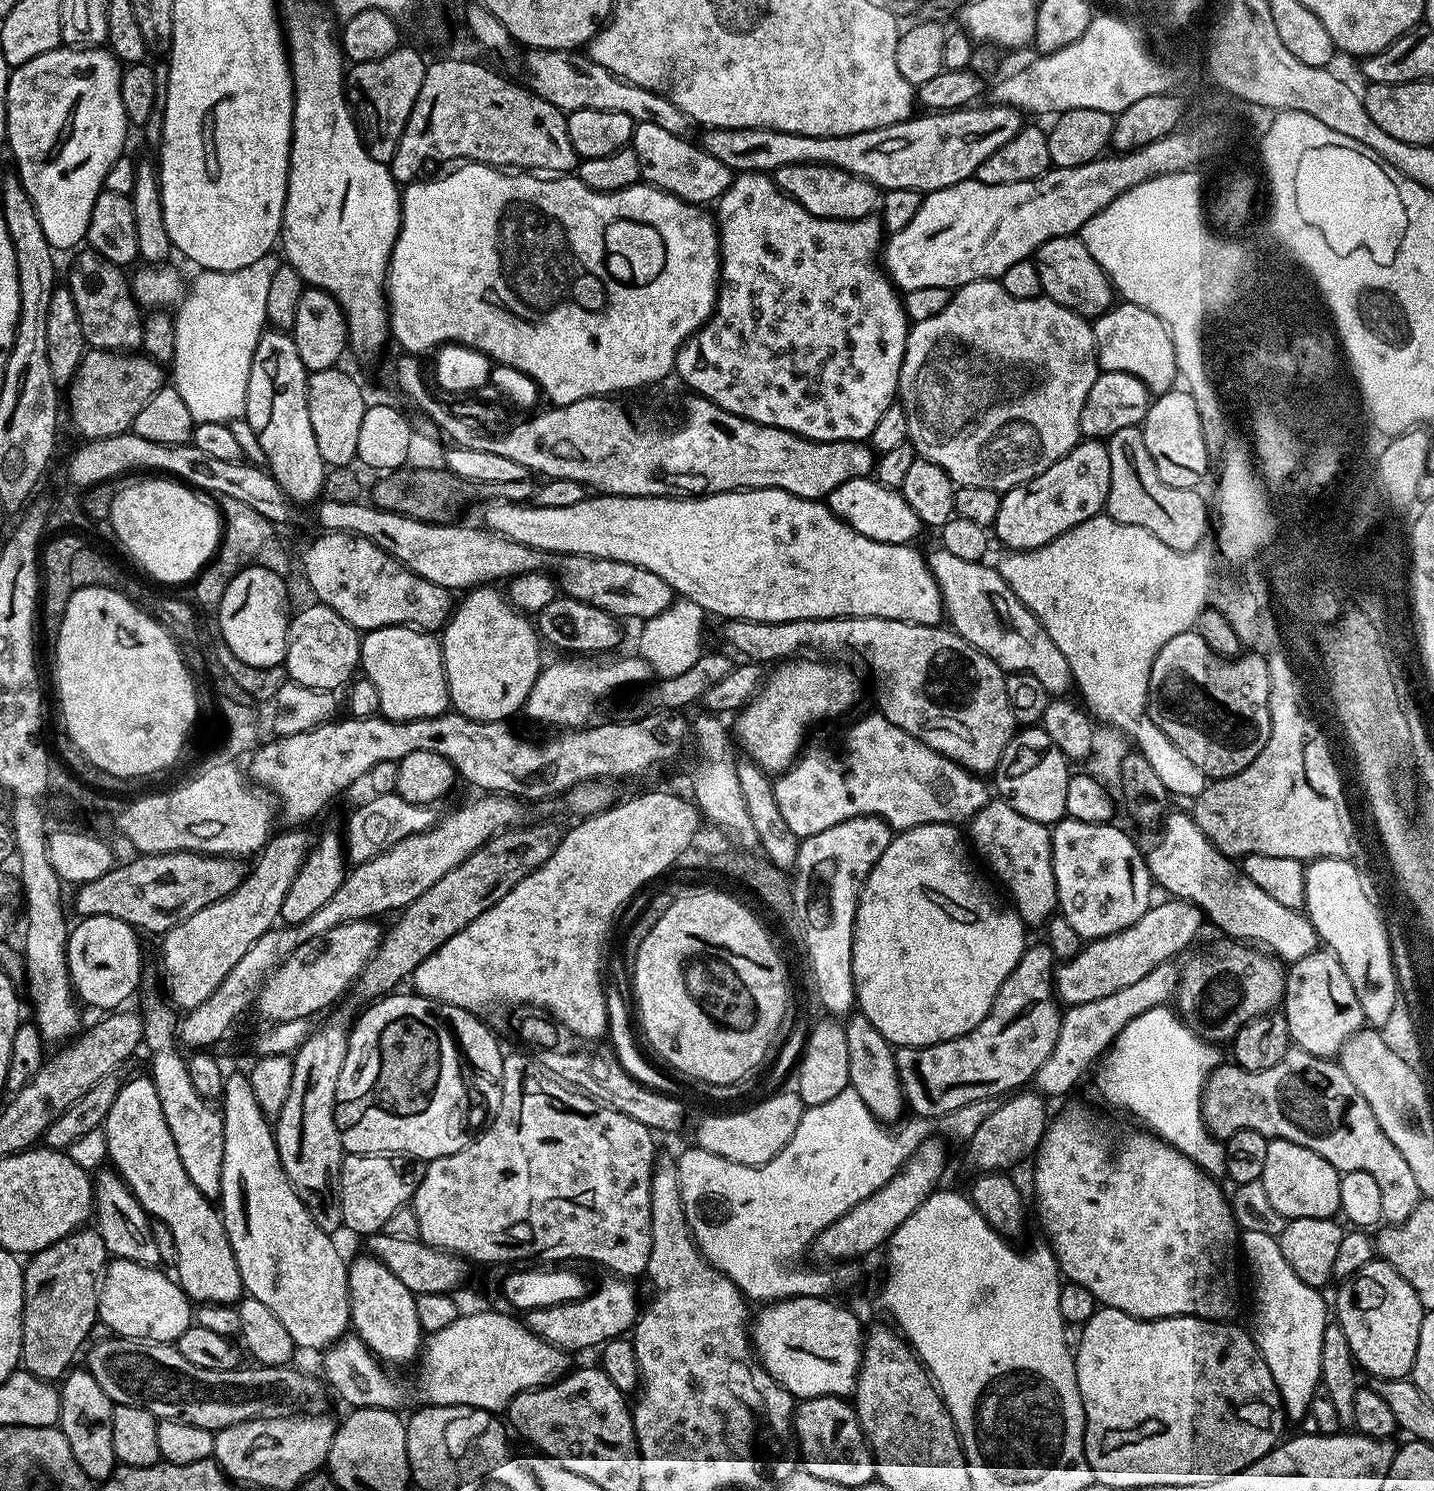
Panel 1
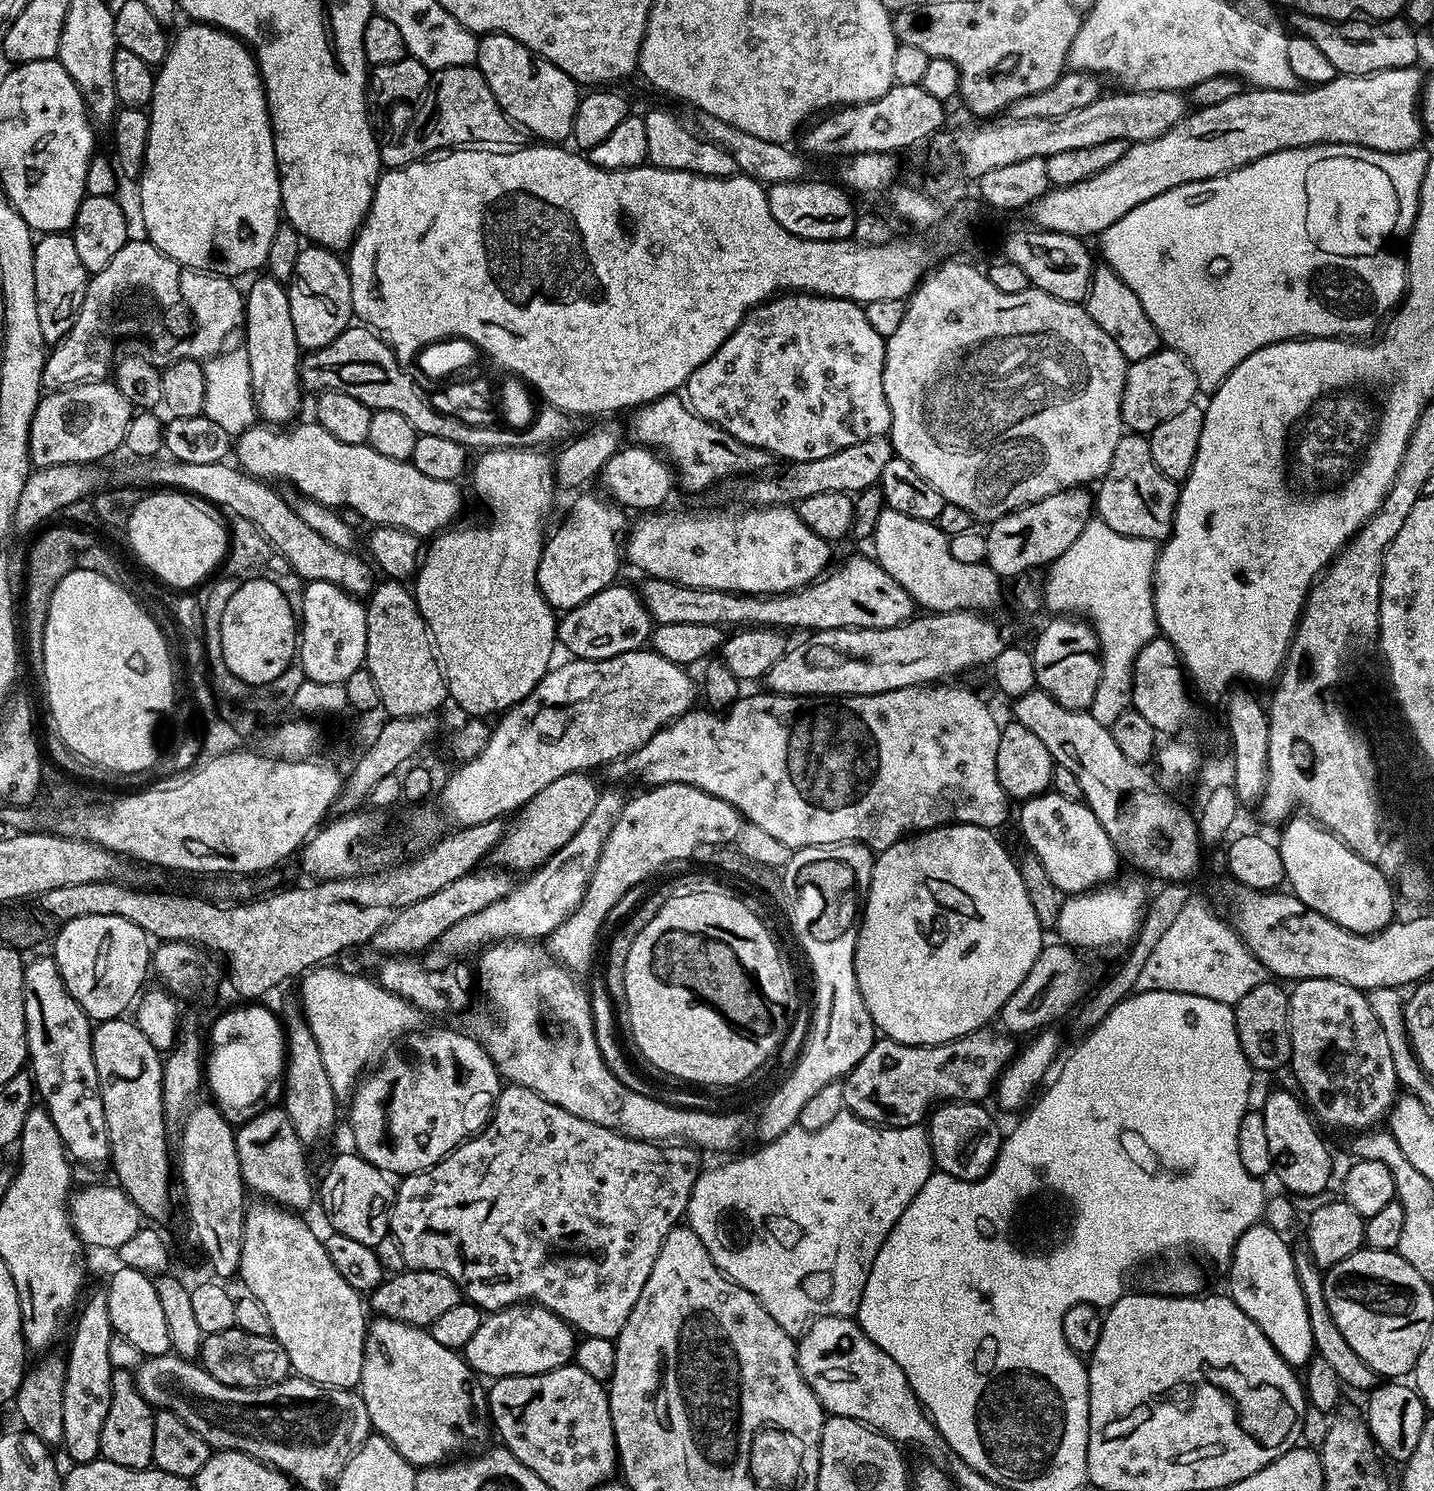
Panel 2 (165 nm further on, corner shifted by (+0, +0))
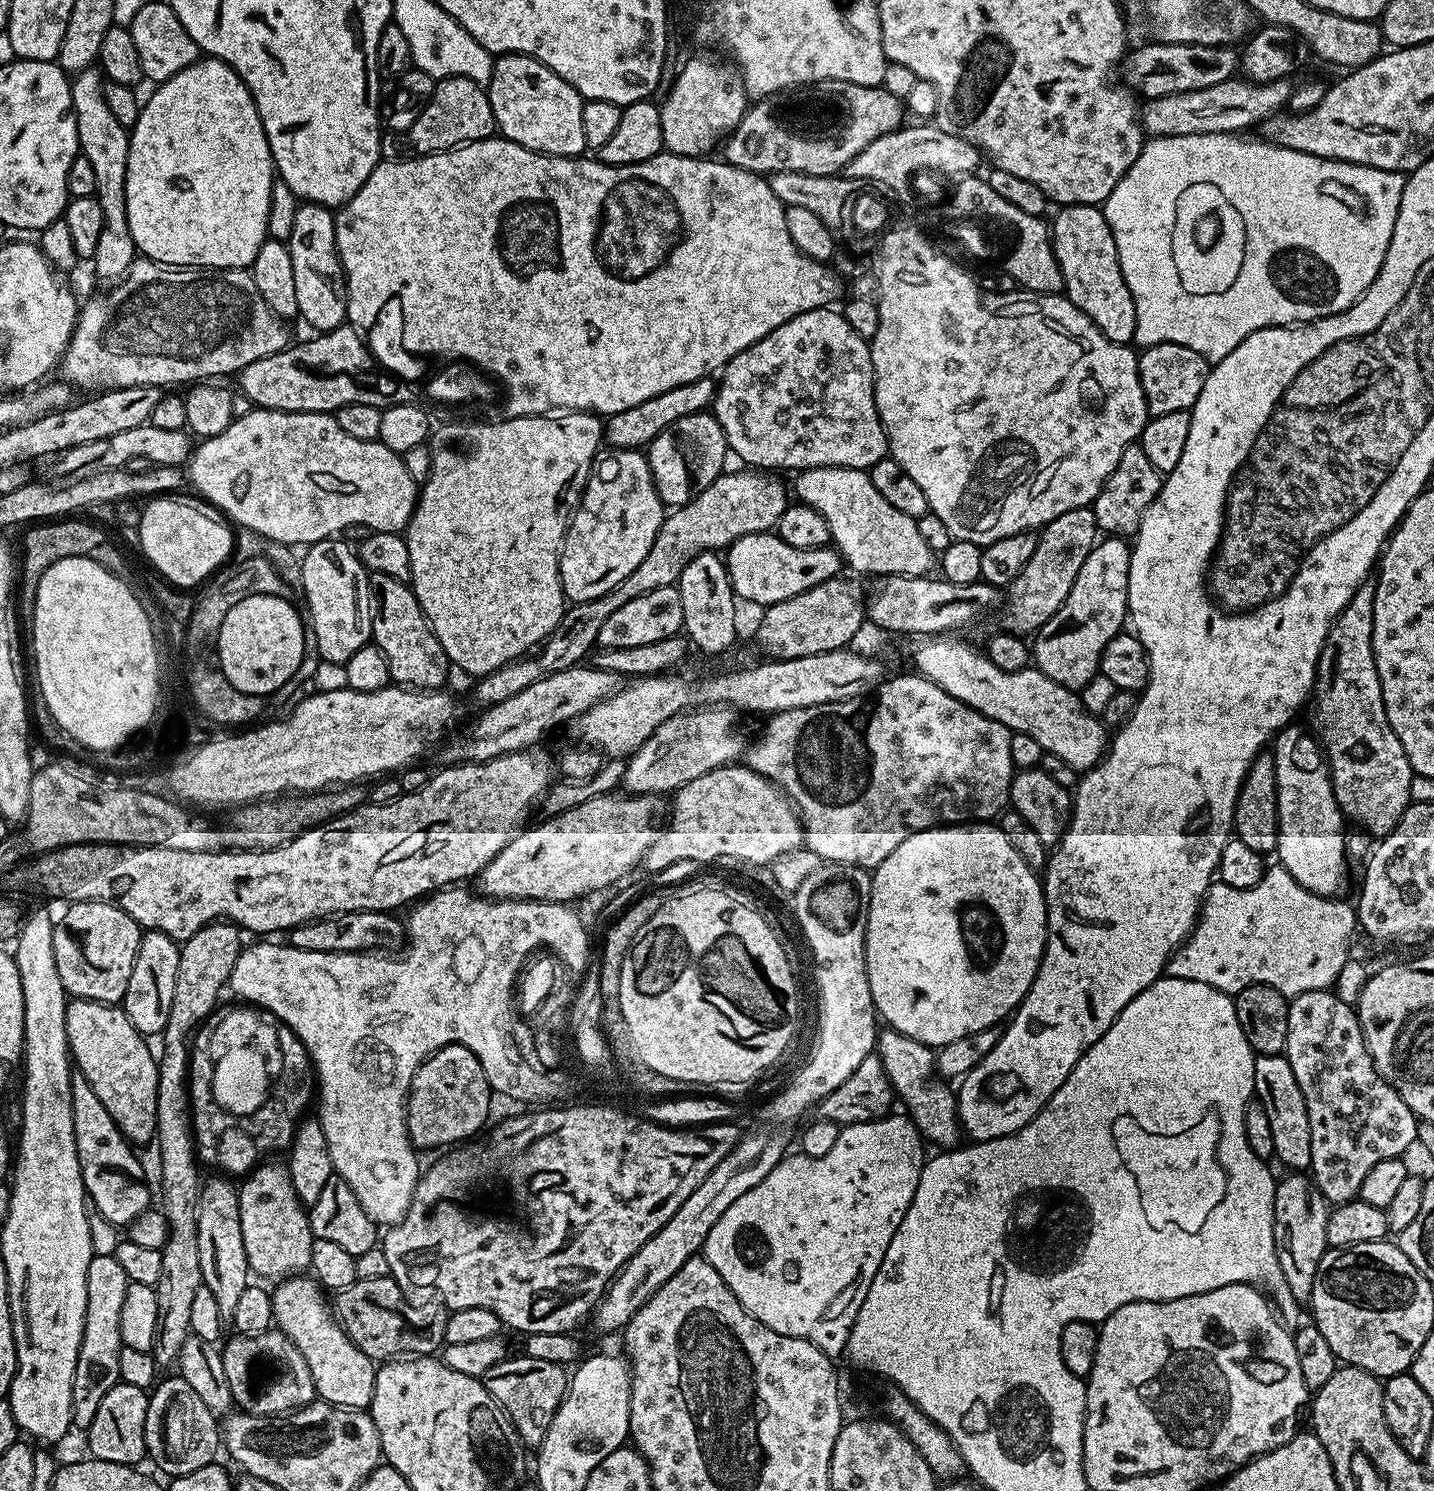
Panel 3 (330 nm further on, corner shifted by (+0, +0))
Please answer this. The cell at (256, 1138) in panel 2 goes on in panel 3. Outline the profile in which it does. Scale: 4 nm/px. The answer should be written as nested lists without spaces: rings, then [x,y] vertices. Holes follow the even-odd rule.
[[[261,1163],[243,1177],[244,1185],[239,1185],[240,1221],[242,1222],[242,1246],[246,1250],[248,1267],[253,1273],[265,1276],[271,1282],[279,1282],[289,1274],[300,1274],[312,1263],[312,1221],[309,1209],[294,1192],[294,1182],[283,1163]]]

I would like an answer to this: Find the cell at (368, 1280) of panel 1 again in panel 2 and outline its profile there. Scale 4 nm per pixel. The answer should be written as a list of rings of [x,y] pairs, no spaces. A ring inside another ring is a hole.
[[[376,1318],[373,1321],[368,1324],[368,1335],[364,1338],[364,1361],[362,1362],[362,1374],[360,1375],[360,1383],[358,1385],[360,1397],[366,1402],[366,1410],[368,1411],[368,1417],[370,1418],[373,1429],[379,1435],[389,1440],[394,1446],[394,1450],[398,1450],[398,1454],[402,1454],[402,1458],[406,1458],[417,1469],[451,1461],[455,1457],[452,1455],[455,1452],[462,1451],[467,1444],[476,1444],[479,1440],[486,1439],[488,1428],[490,1432],[490,1424],[486,1419],[486,1408],[482,1403],[481,1393],[479,1396],[476,1393],[475,1386],[472,1385],[474,1373],[468,1367],[468,1361],[464,1359],[463,1355],[455,1348],[442,1346],[442,1342],[434,1342],[431,1331],[425,1330],[423,1327],[414,1324],[403,1324],[397,1320],[386,1320],[383,1318]]]

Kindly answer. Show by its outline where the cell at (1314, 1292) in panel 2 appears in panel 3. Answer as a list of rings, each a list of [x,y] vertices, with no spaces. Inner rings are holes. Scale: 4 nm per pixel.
[[[1284,1174],[1276,1181],[1276,1193],[1274,1194],[1274,1246],[1278,1254],[1278,1266],[1282,1266],[1282,1278],[1286,1278],[1286,1286],[1290,1294],[1301,1302],[1311,1301],[1312,1287],[1314,1286],[1314,1274],[1318,1274],[1318,1262],[1322,1262],[1324,1253],[1328,1251],[1328,1239],[1326,1238],[1326,1222],[1330,1205],[1324,1199],[1324,1195],[1316,1187],[1316,1181],[1308,1174]]]

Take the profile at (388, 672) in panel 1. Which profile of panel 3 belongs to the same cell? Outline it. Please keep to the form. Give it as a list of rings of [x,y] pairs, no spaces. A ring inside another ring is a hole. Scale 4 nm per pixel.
[[[371,573],[368,577],[370,598],[372,599],[372,640],[386,654],[386,666],[390,666],[392,684],[417,690],[440,690],[445,687],[450,665],[448,655],[442,650],[438,638],[432,632],[424,611],[418,606],[418,598],[403,580],[395,580],[386,574]]]

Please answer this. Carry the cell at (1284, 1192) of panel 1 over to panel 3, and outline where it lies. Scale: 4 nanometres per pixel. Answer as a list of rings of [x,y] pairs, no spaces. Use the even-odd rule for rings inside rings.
[[[1257,1056],[1254,1062],[1254,1096],[1266,1106],[1266,1118],[1270,1118],[1270,1135],[1274,1137],[1275,1159],[1281,1160],[1288,1170],[1308,1170],[1312,1166],[1310,1154],[1310,1118],[1306,1114],[1306,1098],[1302,1098],[1302,1086],[1290,1070],[1287,1056]]]

